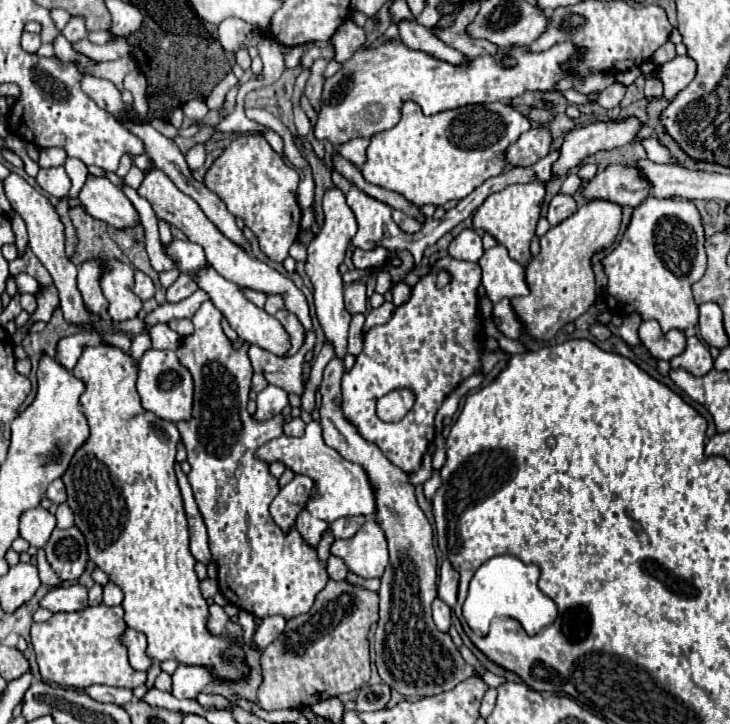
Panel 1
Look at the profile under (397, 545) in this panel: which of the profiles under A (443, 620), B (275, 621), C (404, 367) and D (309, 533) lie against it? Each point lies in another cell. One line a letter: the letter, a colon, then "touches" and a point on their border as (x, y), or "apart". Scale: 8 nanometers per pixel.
A: touches (433, 618)
B: apart
C: touches (362, 434)
D: apart

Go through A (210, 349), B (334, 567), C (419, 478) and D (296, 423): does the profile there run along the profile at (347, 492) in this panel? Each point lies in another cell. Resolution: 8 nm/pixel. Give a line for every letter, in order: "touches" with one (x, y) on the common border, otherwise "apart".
A: touches (263, 444)
B: apart
C: apart
D: touches (296, 436)

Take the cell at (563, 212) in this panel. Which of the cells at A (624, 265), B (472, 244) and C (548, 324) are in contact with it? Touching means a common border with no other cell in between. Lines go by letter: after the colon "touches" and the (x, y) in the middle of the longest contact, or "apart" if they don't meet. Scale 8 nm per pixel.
A: apart
B: apart
C: touches (565, 218)

